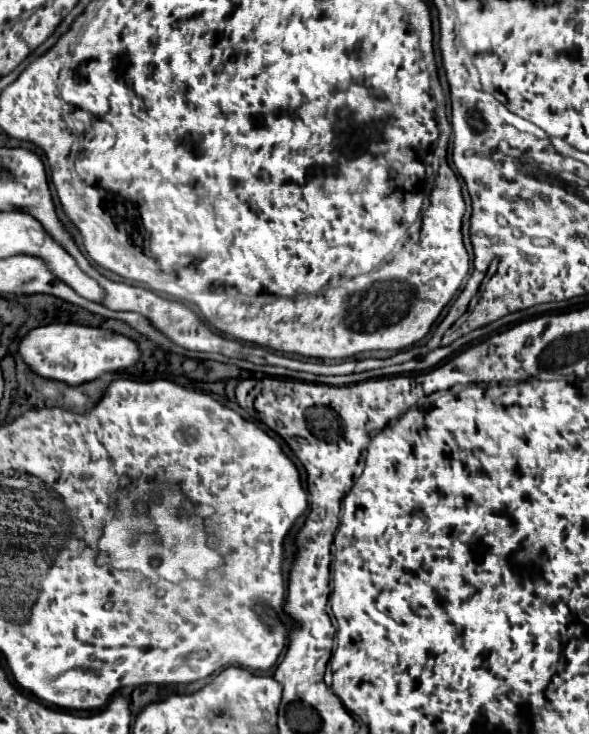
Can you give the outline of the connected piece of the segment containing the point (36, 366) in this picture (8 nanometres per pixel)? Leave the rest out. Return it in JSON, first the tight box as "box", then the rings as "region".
{"box":[20,323,140,385],"region":[[[52,323],[32,329],[20,343],[20,353],[28,367],[38,375],[68,385],[82,385],[98,379],[104,373],[120,371],[140,361],[140,347],[126,335],[102,327],[86,327],[74,323]]]}

